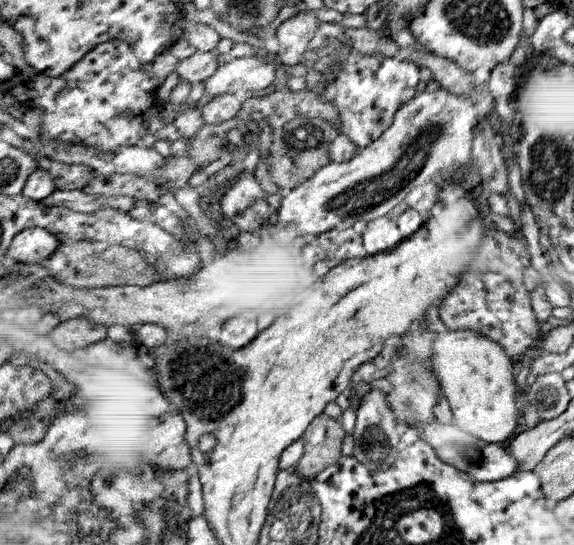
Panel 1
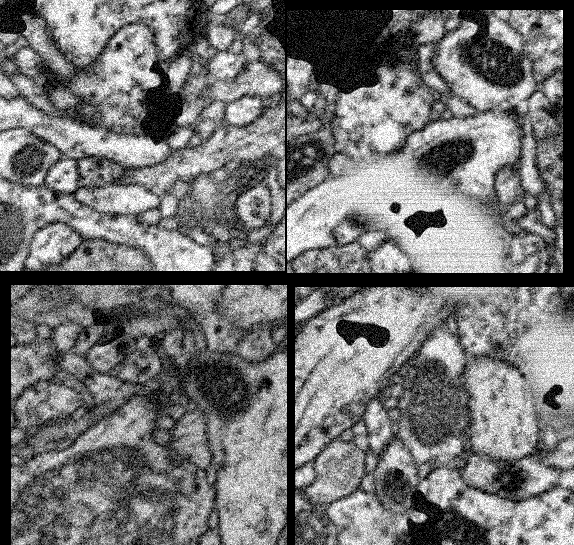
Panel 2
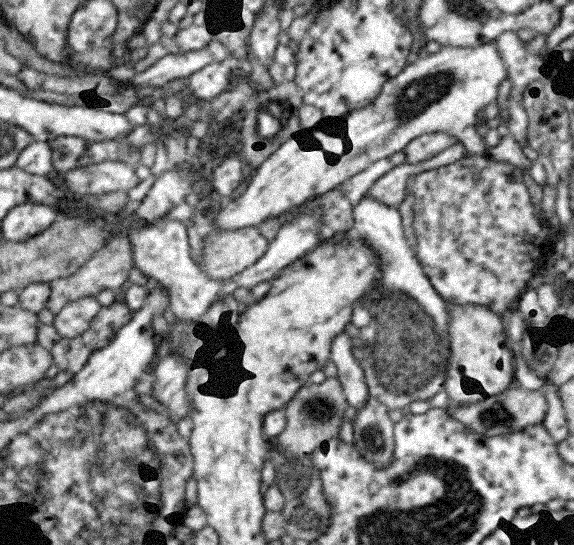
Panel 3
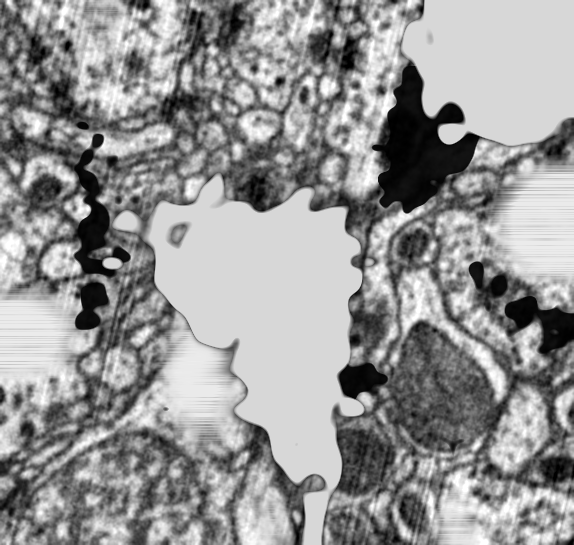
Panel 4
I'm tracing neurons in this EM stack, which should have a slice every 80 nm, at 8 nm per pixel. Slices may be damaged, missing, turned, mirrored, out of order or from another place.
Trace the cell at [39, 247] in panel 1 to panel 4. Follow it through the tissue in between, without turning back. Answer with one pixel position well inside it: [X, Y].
[64, 261]

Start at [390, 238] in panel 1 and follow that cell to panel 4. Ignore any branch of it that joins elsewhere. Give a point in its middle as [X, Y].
[447, 389]

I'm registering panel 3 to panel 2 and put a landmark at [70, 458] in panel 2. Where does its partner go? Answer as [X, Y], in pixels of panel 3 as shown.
[45, 427]

